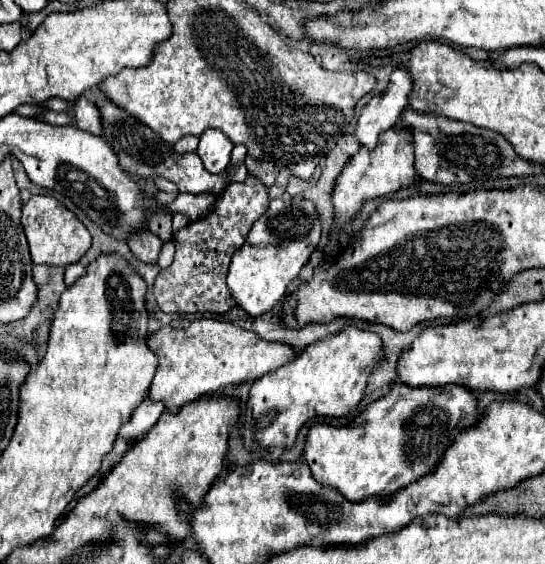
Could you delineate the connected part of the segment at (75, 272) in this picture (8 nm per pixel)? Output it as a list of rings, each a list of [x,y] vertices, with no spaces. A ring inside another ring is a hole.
[[[77,262],[77,264],[71,264],[65,268],[65,284],[71,286],[77,278],[81,278],[81,274],[85,274],[87,266],[83,262]]]

